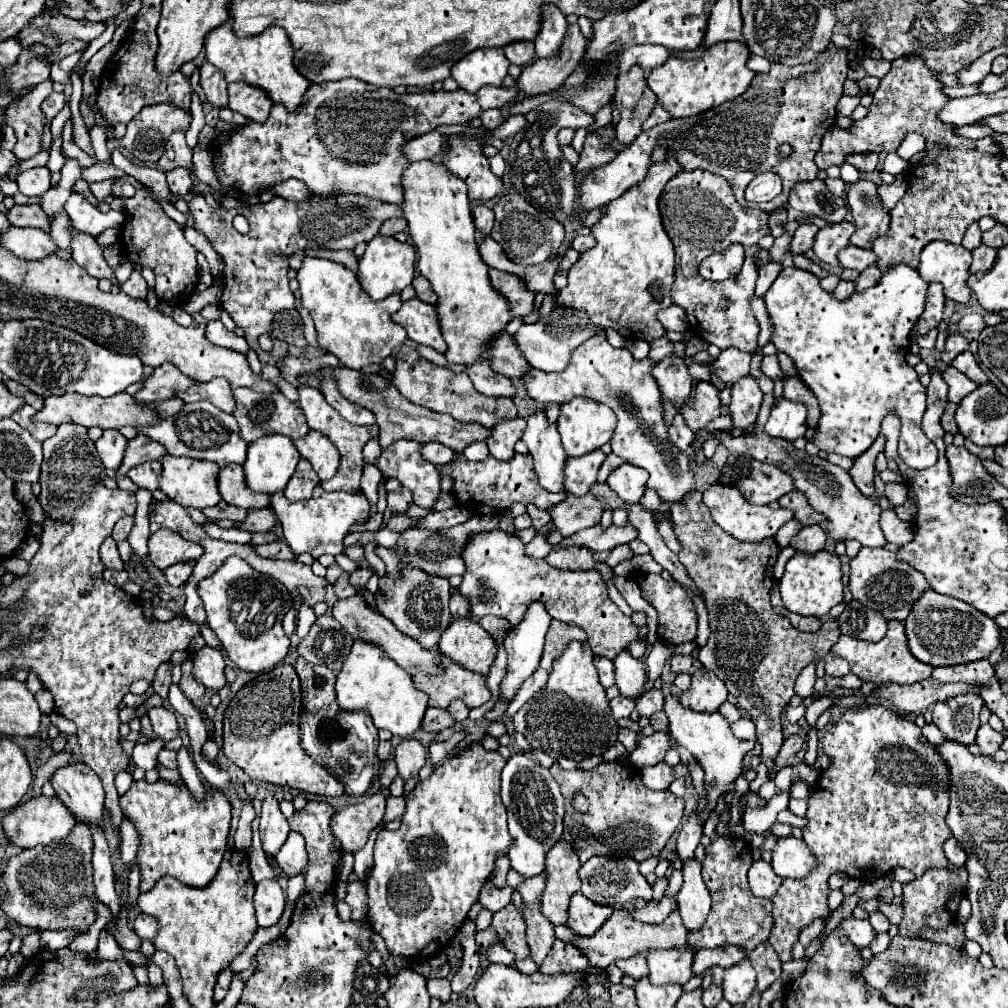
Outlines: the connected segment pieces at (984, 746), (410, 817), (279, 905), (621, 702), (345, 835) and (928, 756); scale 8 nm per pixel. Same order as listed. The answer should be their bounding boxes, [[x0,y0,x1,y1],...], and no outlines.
[[975,725,1005,757],[367,743,513,957],[255,879,285,927],[609,695,635,719],[331,793,385,851],[769,705,951,961]]

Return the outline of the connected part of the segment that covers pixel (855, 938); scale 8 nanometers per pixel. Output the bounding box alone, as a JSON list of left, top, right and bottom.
[839,917,875,947]

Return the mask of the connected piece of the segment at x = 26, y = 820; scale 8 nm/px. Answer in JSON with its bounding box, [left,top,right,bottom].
[3,795,75,849]

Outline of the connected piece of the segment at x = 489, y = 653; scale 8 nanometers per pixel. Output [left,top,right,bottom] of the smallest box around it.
[439,617,497,673]

